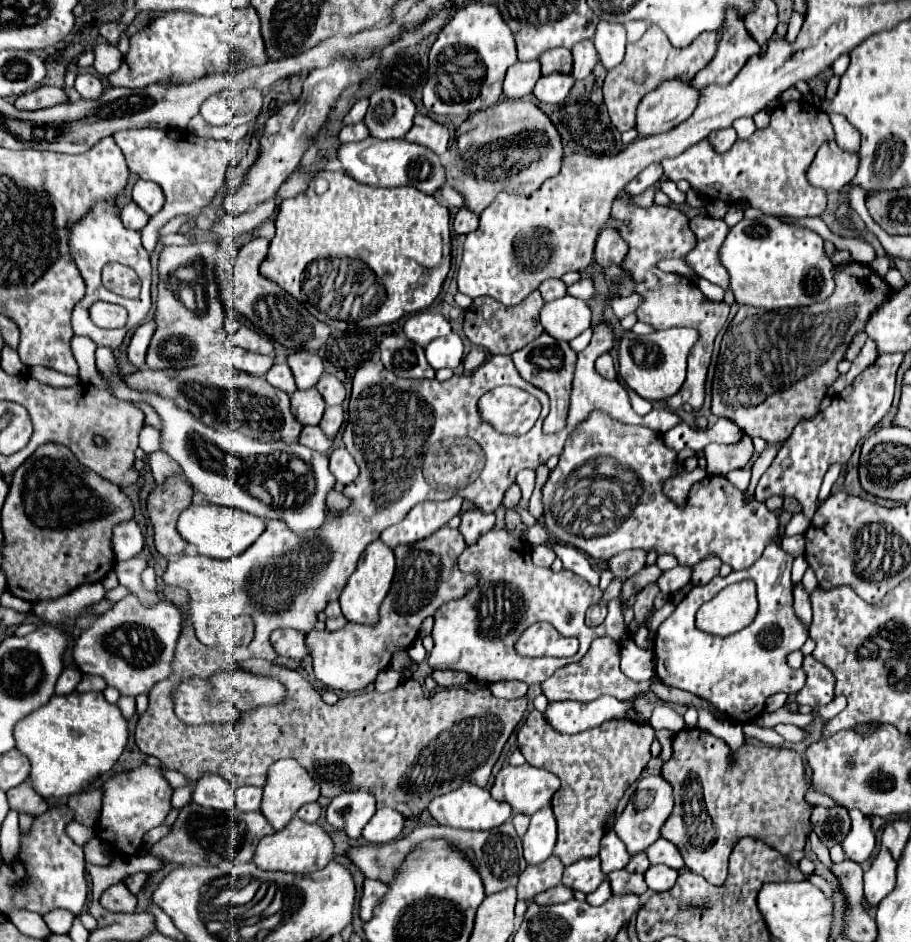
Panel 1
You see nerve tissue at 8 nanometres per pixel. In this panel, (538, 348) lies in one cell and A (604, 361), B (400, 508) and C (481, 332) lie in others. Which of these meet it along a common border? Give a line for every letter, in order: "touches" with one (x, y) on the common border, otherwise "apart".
A: apart
B: touches (547, 394)
C: touches (527, 343)

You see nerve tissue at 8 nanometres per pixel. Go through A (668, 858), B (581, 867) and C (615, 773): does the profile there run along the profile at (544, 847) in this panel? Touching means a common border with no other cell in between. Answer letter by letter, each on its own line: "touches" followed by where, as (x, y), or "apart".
A: apart
B: apart
C: touches (556, 828)

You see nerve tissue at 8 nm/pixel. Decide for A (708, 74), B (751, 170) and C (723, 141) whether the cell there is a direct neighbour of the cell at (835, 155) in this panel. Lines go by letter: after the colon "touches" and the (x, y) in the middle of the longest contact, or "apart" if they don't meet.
A: apart
B: touches (811, 163)
C: apart

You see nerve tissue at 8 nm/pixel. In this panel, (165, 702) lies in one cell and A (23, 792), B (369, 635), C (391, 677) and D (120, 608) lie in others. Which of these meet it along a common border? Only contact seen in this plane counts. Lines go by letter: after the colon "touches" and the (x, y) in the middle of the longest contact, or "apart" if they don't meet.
A: apart
B: touches (357, 691)
C: touches (388, 690)
D: touches (158, 682)

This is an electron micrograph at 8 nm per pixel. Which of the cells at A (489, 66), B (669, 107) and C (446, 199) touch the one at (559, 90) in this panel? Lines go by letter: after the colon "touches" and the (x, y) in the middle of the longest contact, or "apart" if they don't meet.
A: apart
B: apart
C: apart

